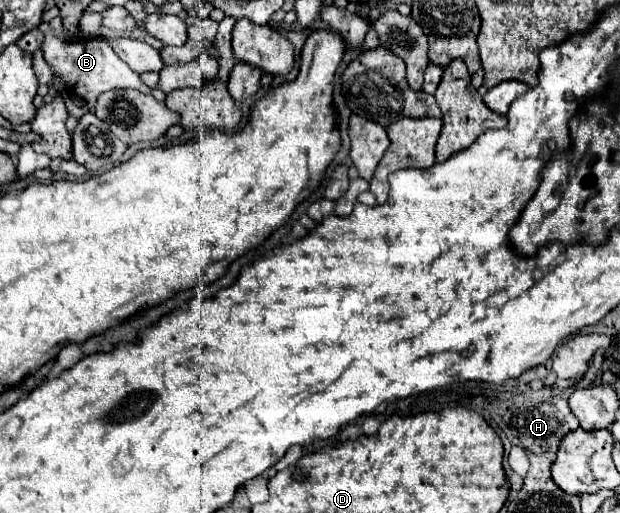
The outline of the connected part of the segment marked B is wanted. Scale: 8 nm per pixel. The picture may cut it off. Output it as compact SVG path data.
M45 37L41 51L43 51L47 65L61 75L61 79L65 81L65 87L71 93L79 95L87 103L89 111L93 111L93 103L95 103L97 95L105 93L109 89L137 89L141 93L149 93L149 87L139 79L139 75L135 71L131 71L127 67L127 63L123 63L115 55L115 51L109 47L109 43L101 37L99 39L81 39L75 43L67 43L57 37Z

